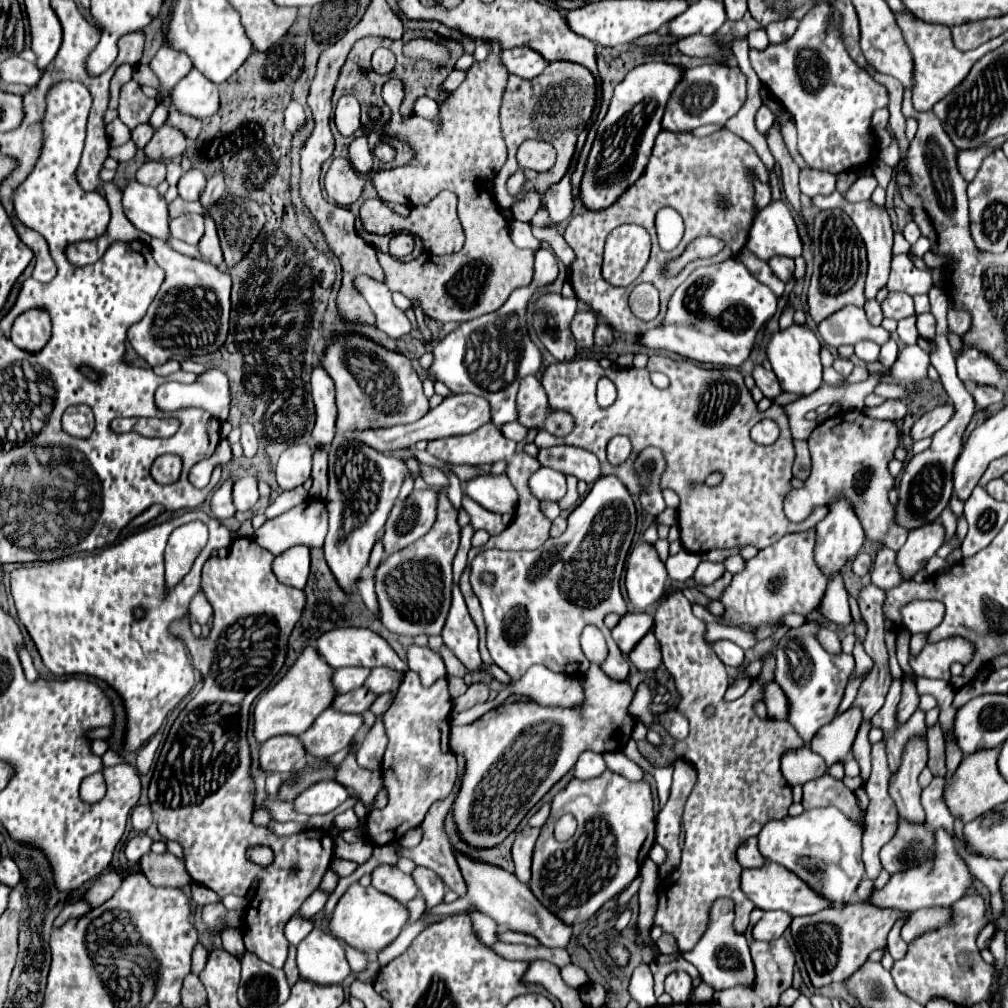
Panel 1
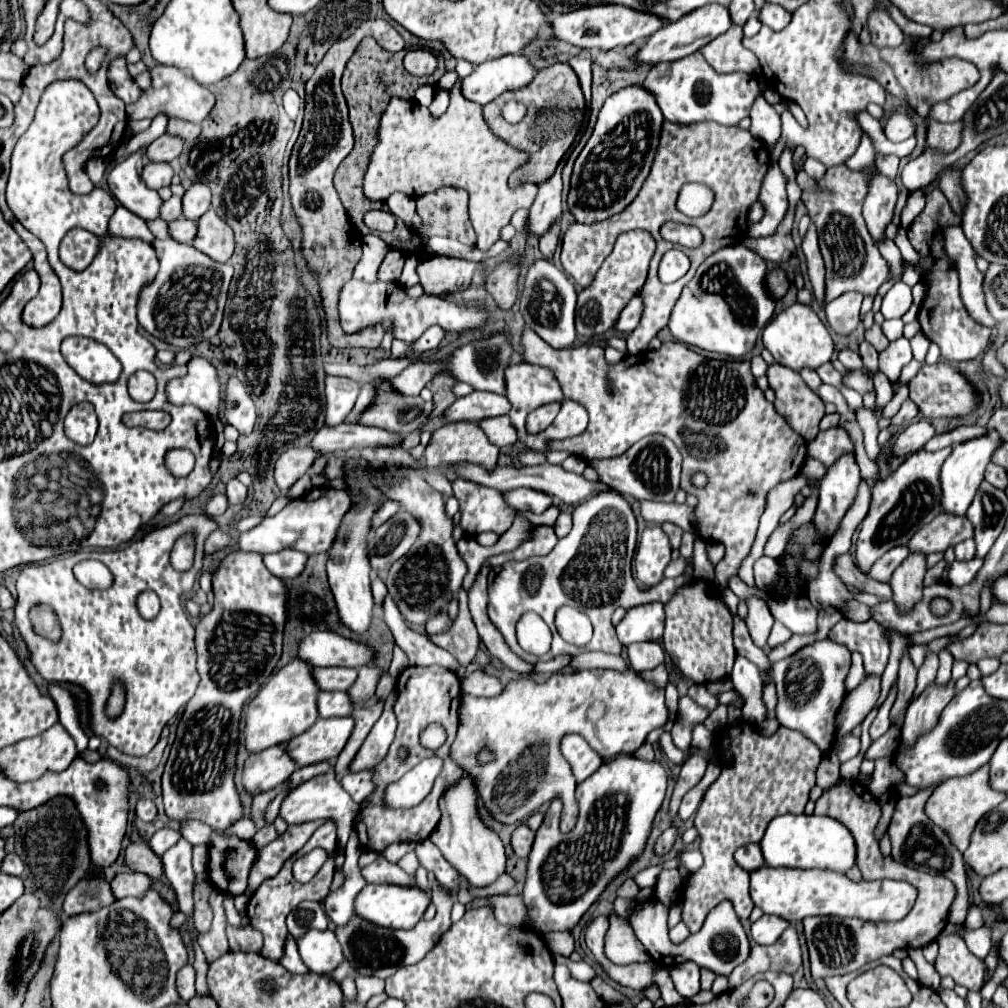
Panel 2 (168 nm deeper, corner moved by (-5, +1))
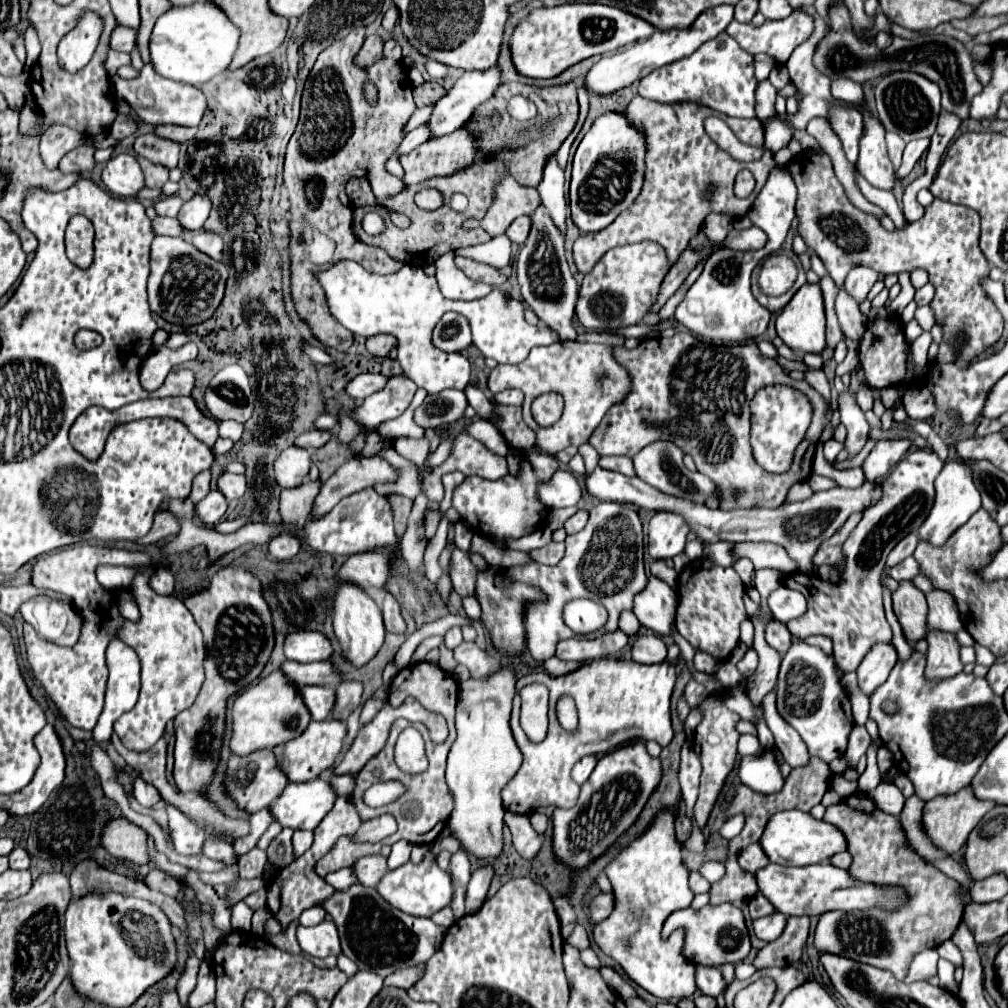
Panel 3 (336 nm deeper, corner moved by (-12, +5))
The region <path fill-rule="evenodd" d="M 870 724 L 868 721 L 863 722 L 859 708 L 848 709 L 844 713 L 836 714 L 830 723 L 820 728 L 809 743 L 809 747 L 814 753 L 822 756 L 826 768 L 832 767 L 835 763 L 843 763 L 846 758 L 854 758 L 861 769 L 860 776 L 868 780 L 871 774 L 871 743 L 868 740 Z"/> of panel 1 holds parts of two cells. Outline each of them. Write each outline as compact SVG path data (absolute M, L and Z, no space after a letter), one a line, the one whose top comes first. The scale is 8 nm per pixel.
M859 708L836 714L830 723L817 731L809 747L814 753L822 756L826 768L835 763L843 763L851 756L851 749L862 723L863 716Z
M866 721L859 727L850 756L858 763L861 769L860 776L866 780L871 774L871 743L868 740L871 729L870 724L870 722Z

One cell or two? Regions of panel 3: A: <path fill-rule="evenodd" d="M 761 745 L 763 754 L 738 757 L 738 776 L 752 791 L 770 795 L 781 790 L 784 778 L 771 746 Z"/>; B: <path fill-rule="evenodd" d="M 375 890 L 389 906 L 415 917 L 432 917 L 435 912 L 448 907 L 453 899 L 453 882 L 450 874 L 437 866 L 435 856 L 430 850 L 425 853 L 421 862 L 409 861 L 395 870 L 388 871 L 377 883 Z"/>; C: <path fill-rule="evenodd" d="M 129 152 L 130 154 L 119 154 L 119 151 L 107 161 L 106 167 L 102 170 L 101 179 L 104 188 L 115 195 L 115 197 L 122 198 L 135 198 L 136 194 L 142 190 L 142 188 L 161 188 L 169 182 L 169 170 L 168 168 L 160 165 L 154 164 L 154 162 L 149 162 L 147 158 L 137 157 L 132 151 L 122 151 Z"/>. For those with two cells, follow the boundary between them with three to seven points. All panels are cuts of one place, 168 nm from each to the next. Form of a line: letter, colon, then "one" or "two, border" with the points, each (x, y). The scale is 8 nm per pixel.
A: one
B: one
C: two, border (137, 157), (137, 163), (143, 174), (146, 186)

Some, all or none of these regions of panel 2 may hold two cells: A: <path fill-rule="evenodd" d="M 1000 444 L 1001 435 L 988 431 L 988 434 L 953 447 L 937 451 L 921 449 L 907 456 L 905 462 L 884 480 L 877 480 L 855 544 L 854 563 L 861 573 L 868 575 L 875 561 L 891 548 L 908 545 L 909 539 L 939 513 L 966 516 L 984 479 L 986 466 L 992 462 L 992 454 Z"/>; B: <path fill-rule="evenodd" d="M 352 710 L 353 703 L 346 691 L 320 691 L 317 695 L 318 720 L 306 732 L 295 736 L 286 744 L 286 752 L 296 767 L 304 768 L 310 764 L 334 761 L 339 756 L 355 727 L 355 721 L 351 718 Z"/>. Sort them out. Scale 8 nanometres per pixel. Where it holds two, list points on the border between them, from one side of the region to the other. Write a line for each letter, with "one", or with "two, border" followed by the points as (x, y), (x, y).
A: two, border (952, 447), (950, 453), (940, 465), (939, 471), (940, 510), (942, 512)
B: two, border (350, 715), (334, 717), (318, 718)

